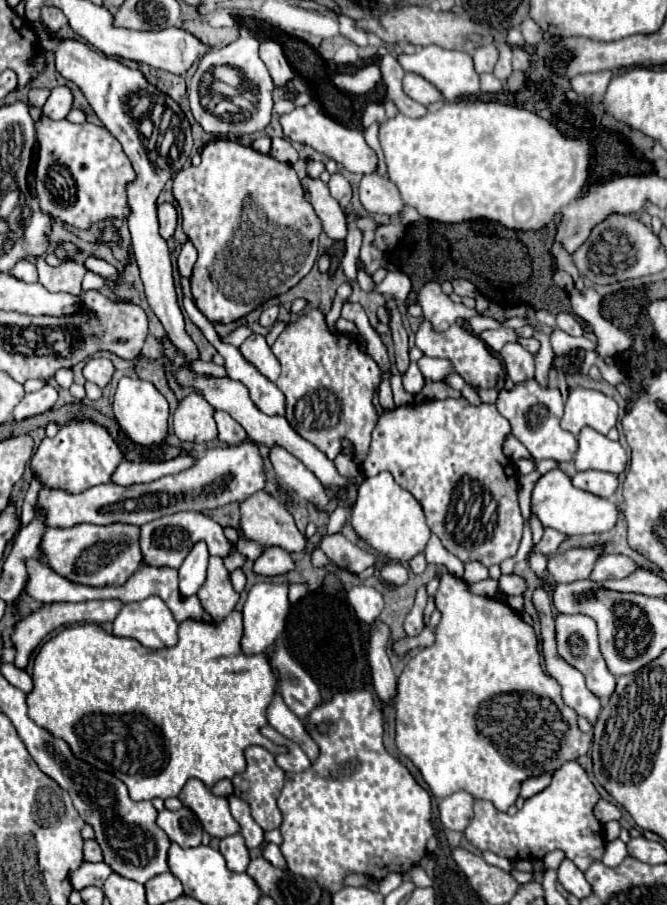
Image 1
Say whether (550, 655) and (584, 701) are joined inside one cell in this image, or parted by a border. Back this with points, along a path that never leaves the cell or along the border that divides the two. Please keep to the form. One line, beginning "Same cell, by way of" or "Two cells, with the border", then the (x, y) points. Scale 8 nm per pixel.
Same cell, by way of (572, 677)

